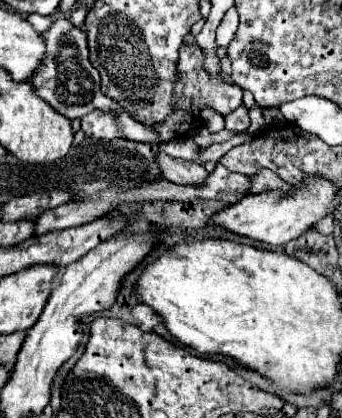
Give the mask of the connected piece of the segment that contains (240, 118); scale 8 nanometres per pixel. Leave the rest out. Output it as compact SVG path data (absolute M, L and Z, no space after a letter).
M244 105L234 109L230 115L226 115L226 129L230 131L246 131L248 125L250 119L248 119L248 109Z

